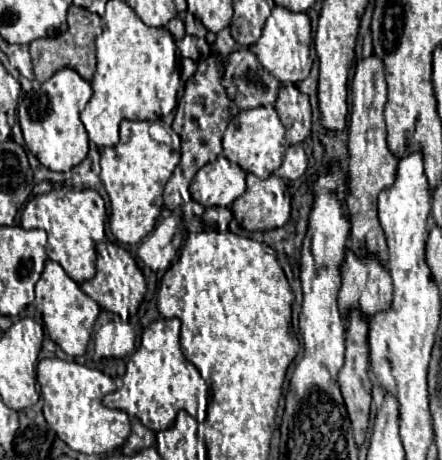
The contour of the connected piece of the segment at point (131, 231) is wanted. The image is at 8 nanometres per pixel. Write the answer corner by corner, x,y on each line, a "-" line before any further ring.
123,120
119,144
115,148
103,148
101,152
101,182
111,206
109,226
121,244
137,244
155,228
163,210
161,194
181,158
179,142
173,142
171,146
155,142
147,130
149,122

